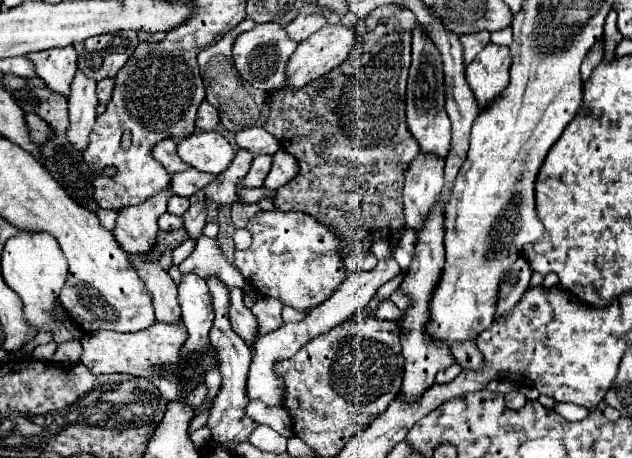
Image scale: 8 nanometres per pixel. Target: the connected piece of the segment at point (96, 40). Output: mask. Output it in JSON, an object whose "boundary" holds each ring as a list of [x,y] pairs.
{"boundary":[[[117,31],[117,33],[105,33],[105,35],[91,37],[83,43],[83,55],[79,55],[79,69],[96,82],[107,79],[107,77],[115,79],[117,71],[127,63],[127,59],[133,55],[137,45],[139,45],[139,39],[135,31]]]}

